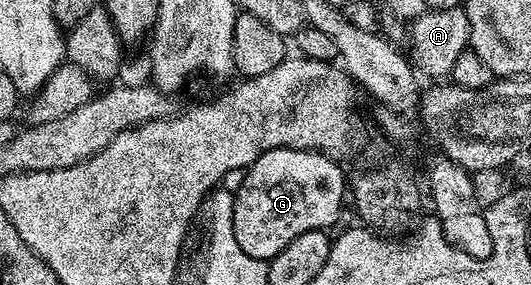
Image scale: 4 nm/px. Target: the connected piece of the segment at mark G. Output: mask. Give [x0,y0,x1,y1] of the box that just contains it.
[233,149,347,260]

